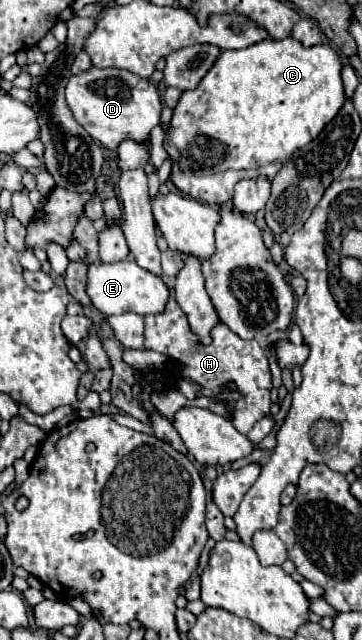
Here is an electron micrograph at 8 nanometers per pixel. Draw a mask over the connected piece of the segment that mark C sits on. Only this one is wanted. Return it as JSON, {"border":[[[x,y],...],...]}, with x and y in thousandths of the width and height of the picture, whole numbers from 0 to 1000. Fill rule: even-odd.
{"border":[[[796,56],[785,63],[740,59],[669,78],[619,78],[552,134],[503,144],[481,169],[453,219],[453,231],[481,250],[475,281],[536,313],[619,319],[641,309],[657,281],[718,272],[762,275],[818,234],[856,225],[923,188],[950,159],[945,97],[912,69],[840,75],[834,66]],[[624,238],[674,238],[680,250],[652,263],[652,256],[624,256]]]}

